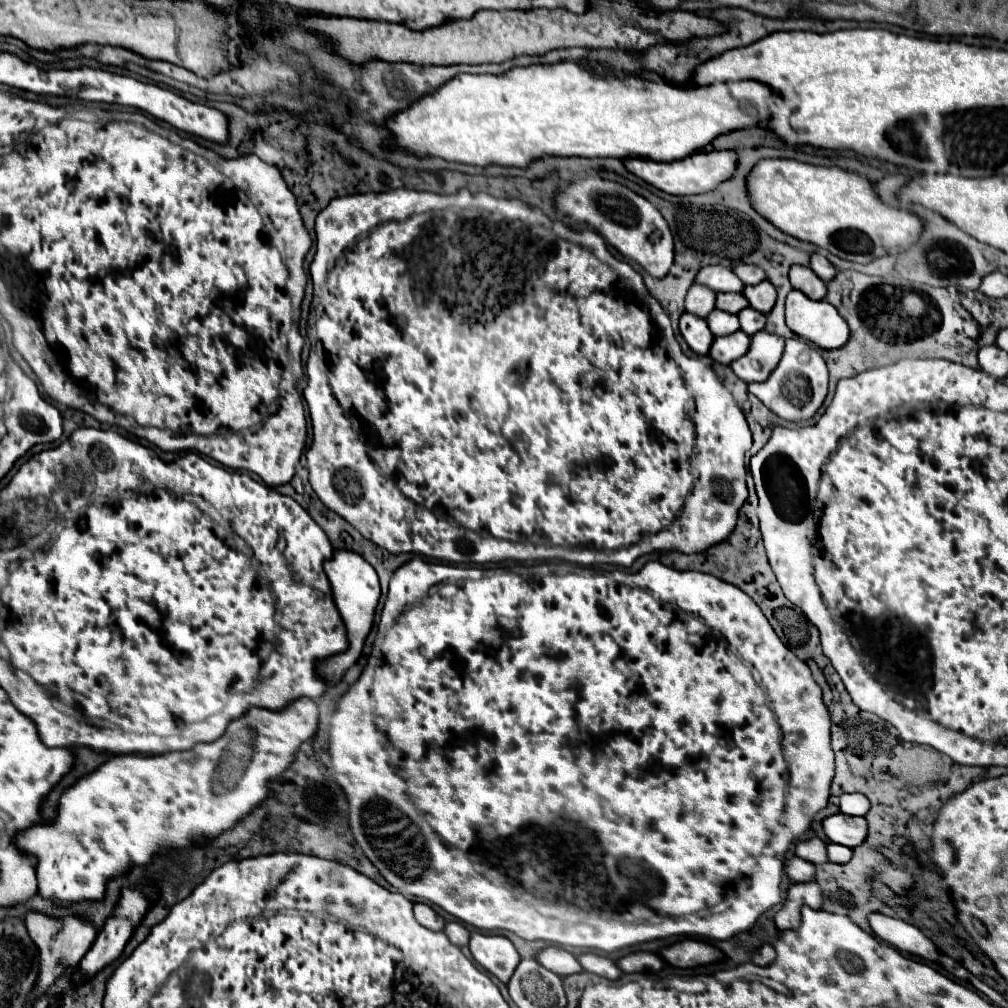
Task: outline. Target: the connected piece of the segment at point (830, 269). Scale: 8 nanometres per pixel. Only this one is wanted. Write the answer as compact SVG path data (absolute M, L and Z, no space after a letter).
M812 254L812 258L810 258L810 268L824 280L824 282L828 282L838 270L830 264L830 260L828 258L824 258L822 254Z

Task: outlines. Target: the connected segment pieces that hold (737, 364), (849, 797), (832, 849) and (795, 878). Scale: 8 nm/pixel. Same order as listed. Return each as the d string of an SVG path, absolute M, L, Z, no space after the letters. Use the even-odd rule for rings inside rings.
M760 330L756 332L756 336L752 336L748 352L742 358L734 360L730 368L746 384L764 382L780 362L782 352L784 352L784 338Z
M842 794L840 796L840 812L848 816L864 816L870 808L870 802L864 794Z
M828 844L826 848L828 848L828 860L834 864L846 864L852 858L852 850L840 844Z
M796 856L788 860L786 874L792 882L814 882L814 866Z

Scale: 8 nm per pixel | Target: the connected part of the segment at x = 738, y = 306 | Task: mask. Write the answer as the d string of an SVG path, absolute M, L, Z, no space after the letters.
M718 294L716 296L716 308L718 310L730 312L730 314L738 314L746 306L748 306L748 300L742 294Z

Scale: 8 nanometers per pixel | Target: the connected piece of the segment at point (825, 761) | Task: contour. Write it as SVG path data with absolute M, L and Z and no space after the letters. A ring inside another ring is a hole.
M401 553L401 554L410 554L410 562L406 562L406 564L404 564L404 566L400 566L400 568L398 568L398 570L396 570L396 576L392 576L392 584L390 584L390 590L388 590L388 598L386 598L386 604L384 604L384 610L382 610L382 618L380 618L380 624L378 624L378 636L377 636L377 638L376 638L376 640L375 640L375 642L374 642L374 644L373 644L373 649L372 649L372 652L371 652L371 654L370 654L370 656L369 656L369 658L368 658L368 661L367 661L367 664L366 664L366 665L365 665L365 667L364 667L364 668L363 668L363 670L364 670L364 669L366 669L366 668L368 668L368 667L374 667L374 668L375 668L375 674L374 674L374 682L372 682L372 680L370 680L370 678L368 678L368 676L360 676L360 680L358 680L358 682L356 682L356 684L354 684L354 686L352 686L352 688L350 688L350 690L348 690L348 692L346 692L346 694L344 694L344 696L342 696L342 698L340 698L340 700L338 700L338 706L336 706L336 712L334 712L334 716L332 716L332 720L330 720L330 738L328 738L328 742L330 742L330 758L332 758L332 770L334 770L334 772L336 772L336 782L338 782L338 784L340 784L340 786L342 786L342 788L344 788L344 792L346 792L346 796L348 796L348 804L350 804L350 828L352 828L352 834L354 834L354 838L356 838L356 842L358 842L358 844L360 844L360 848L362 848L362 850L364 850L364 854L366 854L366 856L368 856L368 858L370 858L370 860L372 860L372 864L374 864L374 866L376 866L376 868L378 868L378 870L380 870L380 872L382 872L382 876L384 876L384 878L386 878L386 880L388 880L388 882L390 882L390 884L392 884L392 886L394 886L394 888L396 888L396 890L398 890L398 892L402 892L402 894L414 894L414 896L418 896L418 898L424 898L424 900L430 900L430 902L434 902L434 904L436 904L436 906L440 906L440 908L442 908L442 910L446 910L446 912L450 912L450 914L452 914L452 916L456 916L456 918L458 918L458 920L462 920L462 922L466 922L466 924L470 924L470 926L474 926L474 928L480 928L480 930L496 930L496 928L500 928L500 930L510 930L510 932L514 932L514 934L518 934L518 936L520 936L520 938L524 938L524 940L546 940L546 942L550 942L550 944L560 944L560 946L580 946L580 948L594 948L594 950L604 950L604 952L616 952L616 950L620 950L620 948L624 948L624 946L632 946L632 944L640 944L640 942L646 942L646 940L656 940L656 938L666 938L666 936L680 936L680 934L684 934L684 936L700 936L700 938L706 938L706 940L728 940L728 938L732 938L732 936L734 936L734 934L738 934L738 932L744 932L744 930L748 930L748 928L750 928L750 926L752 926L752 924L754 924L754 922L756 922L756 920L758 920L758 918L760 918L760 916L762 916L762 914L764 914L764 912L766 912L766 910L770 910L770 908L772 908L772 906L776 906L776 904L778 904L778 902L780 902L780 878L782 878L782 868L784 868L784 862L782 862L782 860L776 860L776 856L784 856L784 854L786 854L786 850L788 850L788 846L790 846L790 844L792 844L792 840L790 840L790 838L788 838L788 836L786 836L786 832L774 832L774 830L776 830L776 826L778 826L778 824L780 824L780 818L782 818L782 816L784 816L784 810L786 810L786 804L792 804L792 808L800 808L800 812L812 812L812 814L816 814L816 812L818 812L818 810L820 810L820 808L826 808L826 804L828 804L828 794L830 794L830 782L832 782L832 776L834 776L834 752L832 752L832 748L830 748L830 716L828 716L828 710L826 710L826 708L824 708L824 702L822 702L822 690L820 690L820 686L818 686L818 684L816 684L816 682L814 682L814 678L812 678L812 672L810 672L810 668L808 668L808 664L804 664L804 660L800 660L800 658L798 658L798 656L796 656L796 654L794 654L794 652L792 652L792 650L788 650L788 648L786 648L786 646L784 646L784 644L782 644L782 642L780 642L780 638L778 638L778 636L776 636L776 632L774 632L774 630L772 630L772 626L770 626L770 624L768 624L768 620L766 620L766 616L764 616L764 614L762 614L762 610L760 610L760 608L758 608L758 606L756 606L756 604L754 604L754 600L752 600L752 598L750 598L750 596L748 596L748 594L744 594L744 592L742 592L742 590L740 590L740 588L736 588L736 586L732 586L732 584L728 584L728 582L724 582L724 580L720 580L720 578L716 578L716 576L712 576L712 574L702 574L702 572L692 572L692 570L686 570L686 572L682 572L682 570L676 570L676 568L670 568L670 566L664 566L664 564L660 564L660 562L656 562L656 560L654 560L654 562L646 562L646 564L644 564L644 568L642 568L642 570L640 570L640 572L636 572L636 574L633 574L633 573L629 573L629 572L624 572L624 571L623 571L623 570L615 570L615 574L616 574L616 577L617 577L617 579L615 579L615 575L614 575L614 576L613 576L613 577L612 577L612 576L611 576L611 575L610 575L610 574L611 574L611 572L610 572L610 573L603 573L603 574L597 574L597 573L596 573L596 572L594 572L594 571L592 571L592 570L591 570L591 569L590 569L590 568L585 568L585 567L581 567L581 566L578 566L578 565L572 565L572 570L571 570L571 571L569 571L569 563L567 563L567 562L562 562L562 561L557 561L557 562L541 562L541 563L538 563L538 564L535 564L535 565L532 565L532 566L526 566L526 565L524 565L524 564L521 564L521 563L512 563L512 564L509 564L509 567L507 567L507 566L497 566L497 567L495 567L495 568L494 568L494 569L486 569L486 568L485 568L485 567L483 567L483 566L475 566L475 565L470 565L470 566L468 566L468 567L467 567L467 566L466 566L466 565L445 565L445 564L442 564L442 563L439 563L439 562L436 562L436 561L429 561L429 562L428 562L428 559L427 559L427 558L425 558L425 557L423 557L423 556L422 556L422 555L420 555L420 556L421 556L421 557L422 557L422 558L424 558L424 560L426 560L426 561L427 561L427 562L424 562L424 560L422 560L422 558L412 558L412 560L411 560L411 553ZM754 622L758 622L758 624L764 624L764 628L756 628L756 630L754 630L754 628L752 628L752 624L754 624ZM736 652L738 652L738 654L740 654L740 656L742 656L742 658L744 658L744 660L748 660L748 662L752 662L752 666L754 666L754 668L756 668L756 670L758 670L758 672L760 672L760 676L762 676L762 684L764 684L764 686L766 686L766 692L768 692L768 700L769 700L769 706L768 706L768 700L766 700L766 694L764 694L764 690L762 690L762 688L760 688L760 686L758 686L758 684L756 684L756 680L754 680L754 678L752 678L752 672L750 672L750 668L748 668L748 666L746 666L746 664L744 664L744 662L742 662L742 658L740 658L740 656L738 656L738 654L736 654ZM434 830L436 830L436 832L438 832L438 834L440 834L440 836L442 836L442 838L444 838L444 840L448 840L448 842L450 842L450 844L452 844L452 846L456 846L456 848L446 848L446 844L444 844L444 842L442 842L442 840L440 840L440 836L438 836L438 834L436 834L436 832L434 832ZM576 854L578 854L578 856L580 856L580 858L578 858L578 860L576 860L576 862L572 862L572 858L570 858L570 856L576 856ZM746 876L750 876L750 878L748 878L748 882L746 882L746 884L744 884L744 886L740 886L740 888L736 888L736 892L728 892L728 890L732 890L732 888L734 888L734 886L736 886L736 884L740 884L740 882L742 882L742 880L744 880L744 878L746 878ZM624 902L634 902L634 904L648 904L648 908L652 908L652 910L654 910L654 912L656 912L656 913L655 913L655 916L654 916L654 917L653 917L653 918L649 918L649 919L646 919L646 920L644 920L644 921L643 921L643 922L640 922L640 921L635 921L635 922L621 922L621 921L620 921L620 920L618 920L618 919L617 919L617 916L618 916L618 915L617 915L617 914L616 914L616 913L614 913L614 914L611 914L611 913L610 913L610 914L609 914L609 913L608 913L608 912L601 912L601 910L598 910L598 906L604 906L604 910L606 910L606 904L624 904Z

